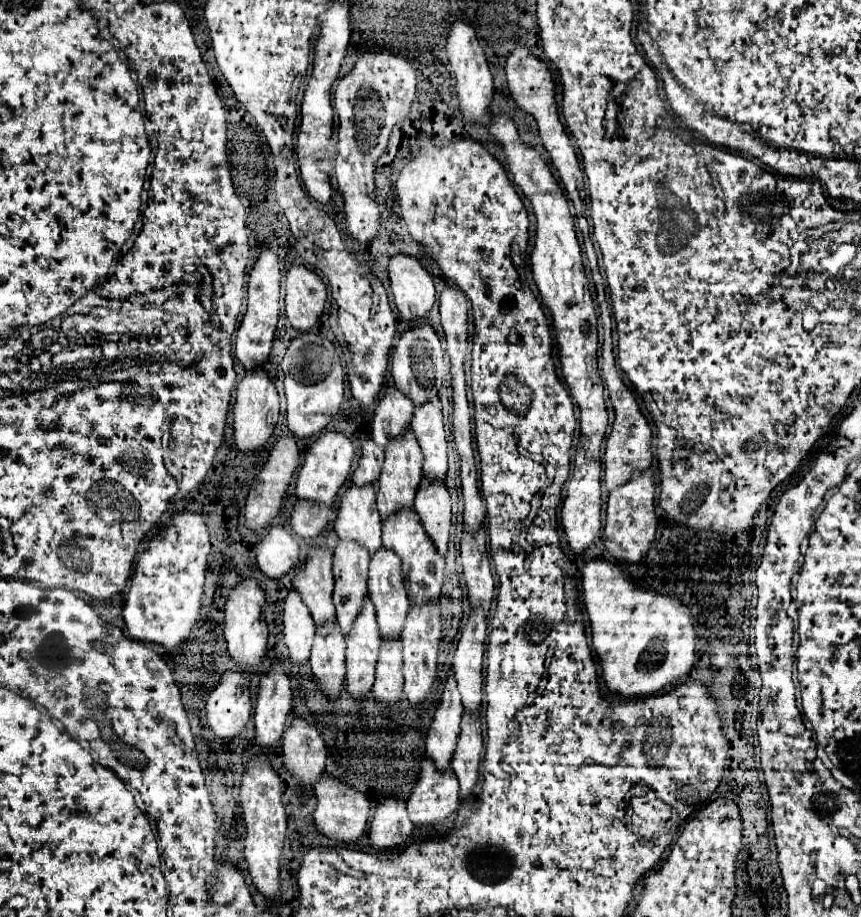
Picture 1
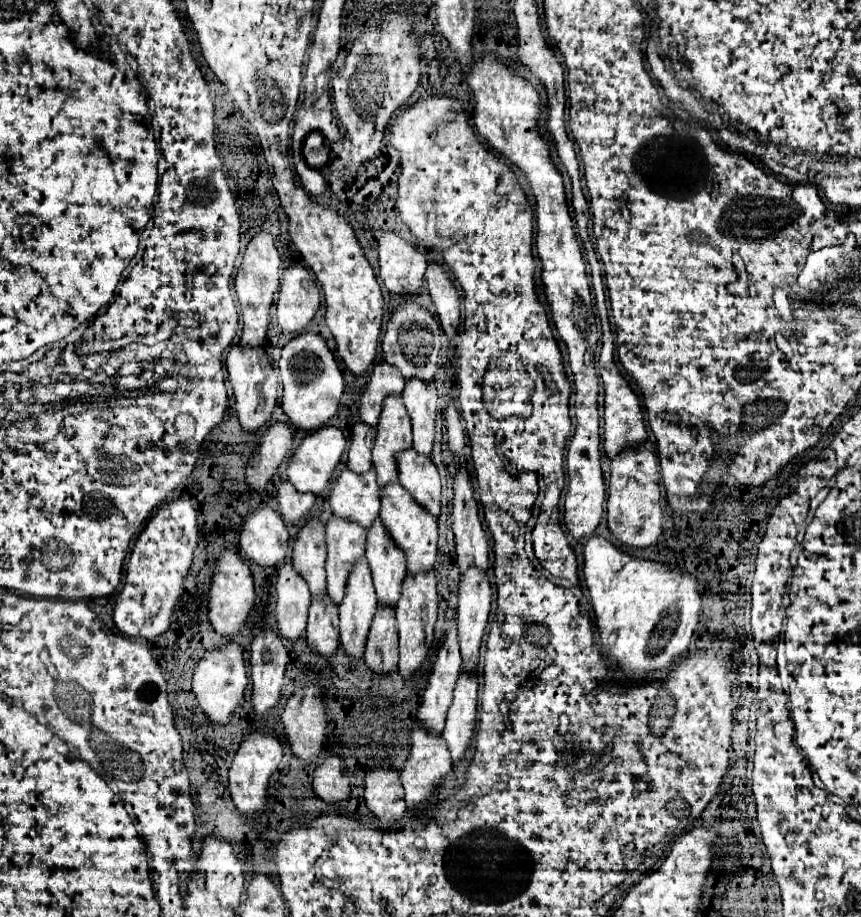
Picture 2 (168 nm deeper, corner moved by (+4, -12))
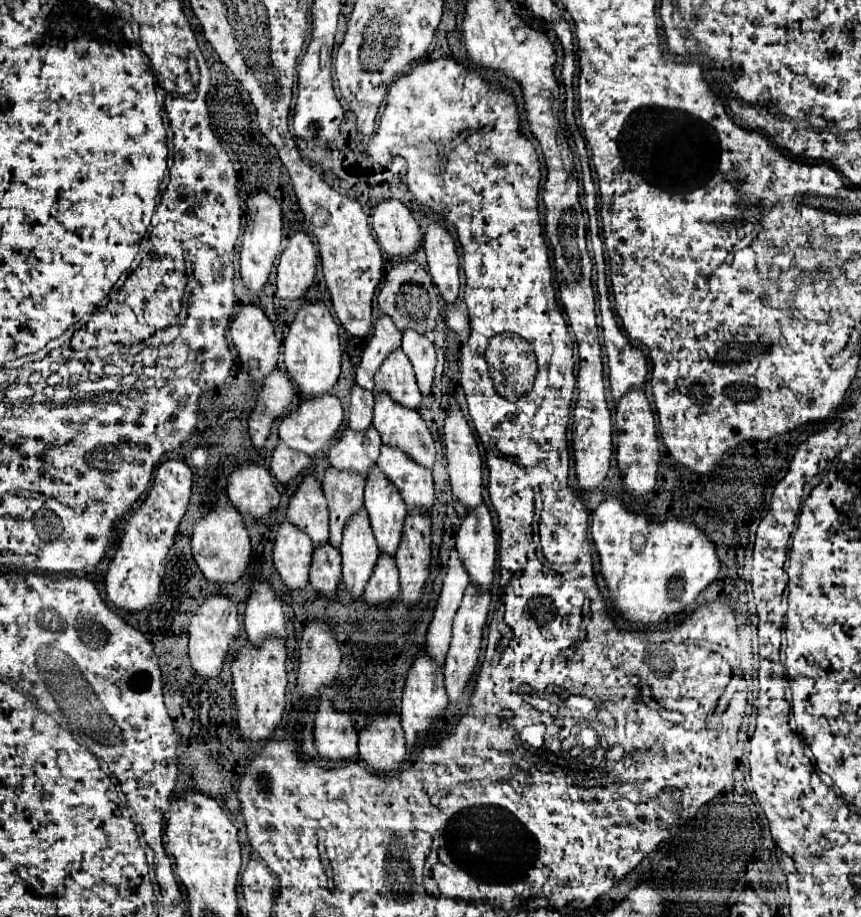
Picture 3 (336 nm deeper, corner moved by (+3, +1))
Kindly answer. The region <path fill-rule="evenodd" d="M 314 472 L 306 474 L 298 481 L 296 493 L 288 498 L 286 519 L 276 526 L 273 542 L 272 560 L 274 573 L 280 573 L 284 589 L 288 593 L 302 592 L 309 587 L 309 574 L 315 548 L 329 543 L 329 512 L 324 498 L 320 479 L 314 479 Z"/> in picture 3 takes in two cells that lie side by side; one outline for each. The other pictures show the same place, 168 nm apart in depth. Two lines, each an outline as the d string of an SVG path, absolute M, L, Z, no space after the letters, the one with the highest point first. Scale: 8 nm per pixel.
M314 472L298 481L296 493L288 498L286 519L303 531L312 540L314 548L329 543L329 512L320 479L314 479Z
M285 519L276 526L272 560L274 573L280 573L288 593L309 587L309 574L315 548L312 540Z

